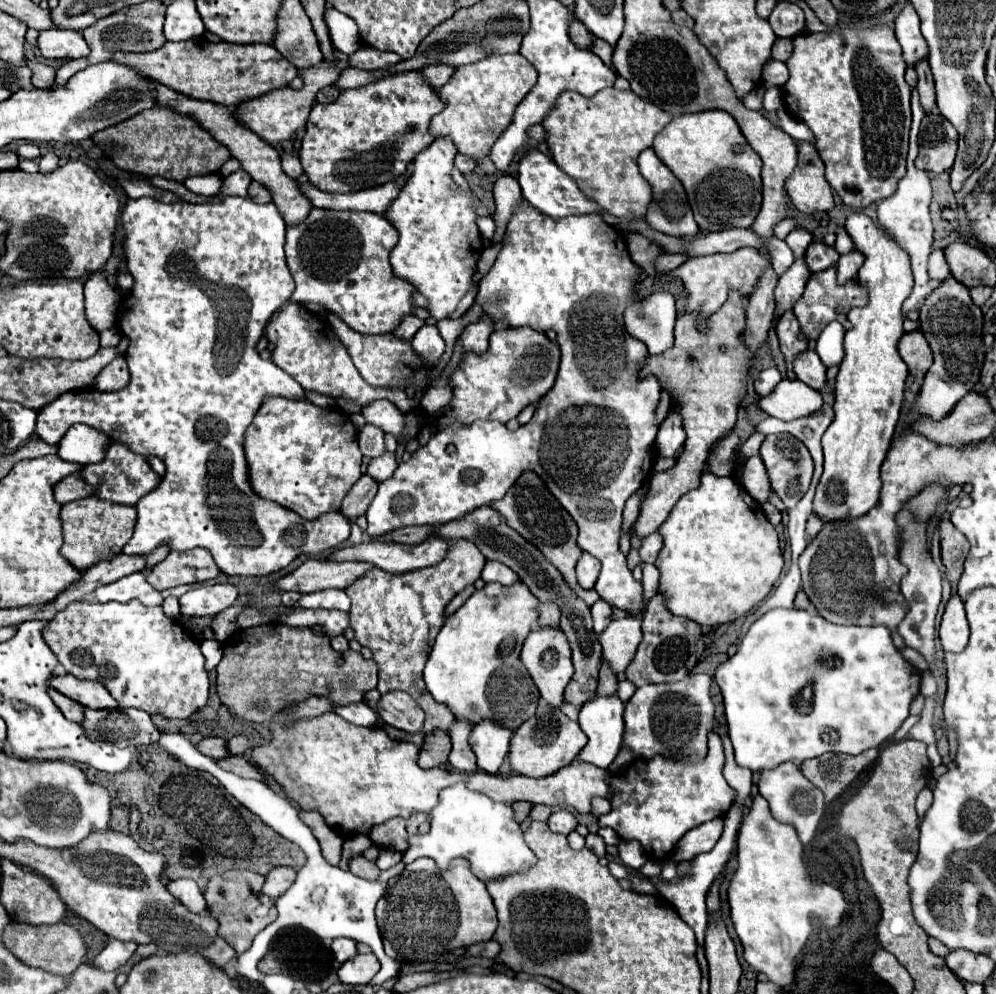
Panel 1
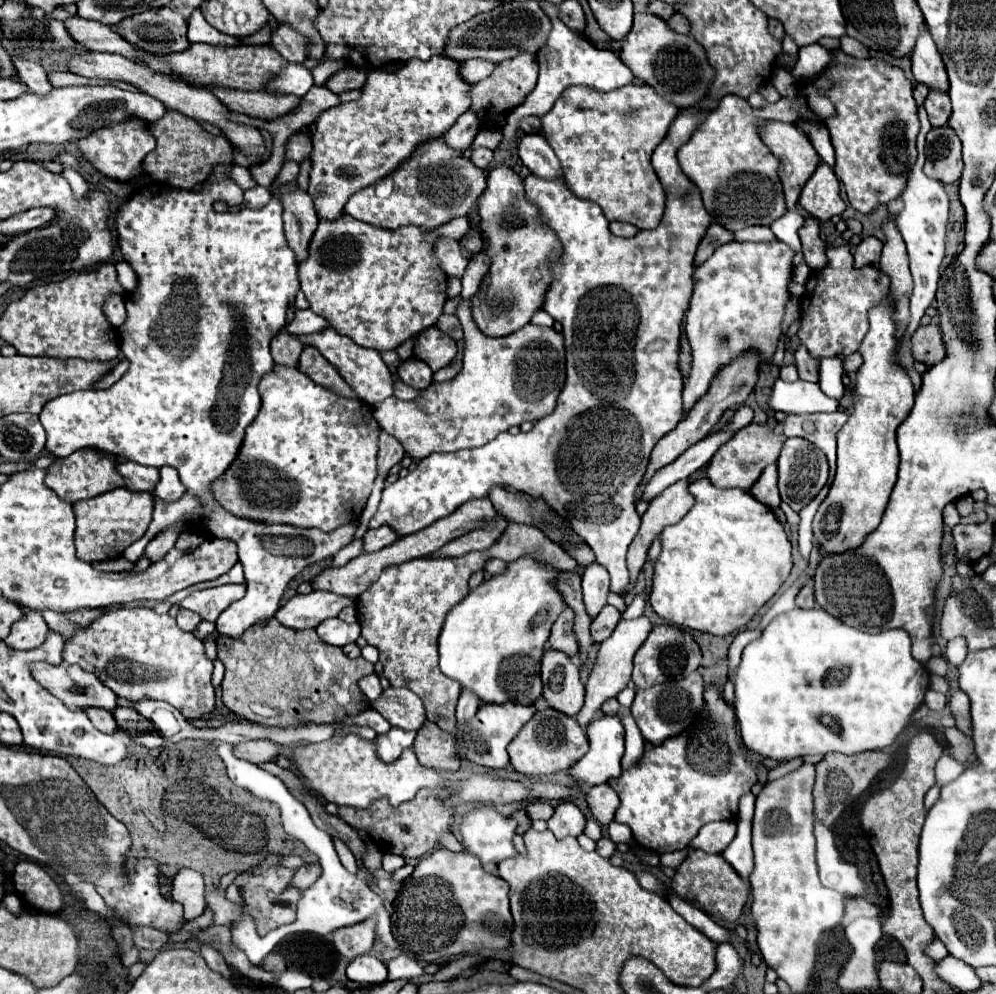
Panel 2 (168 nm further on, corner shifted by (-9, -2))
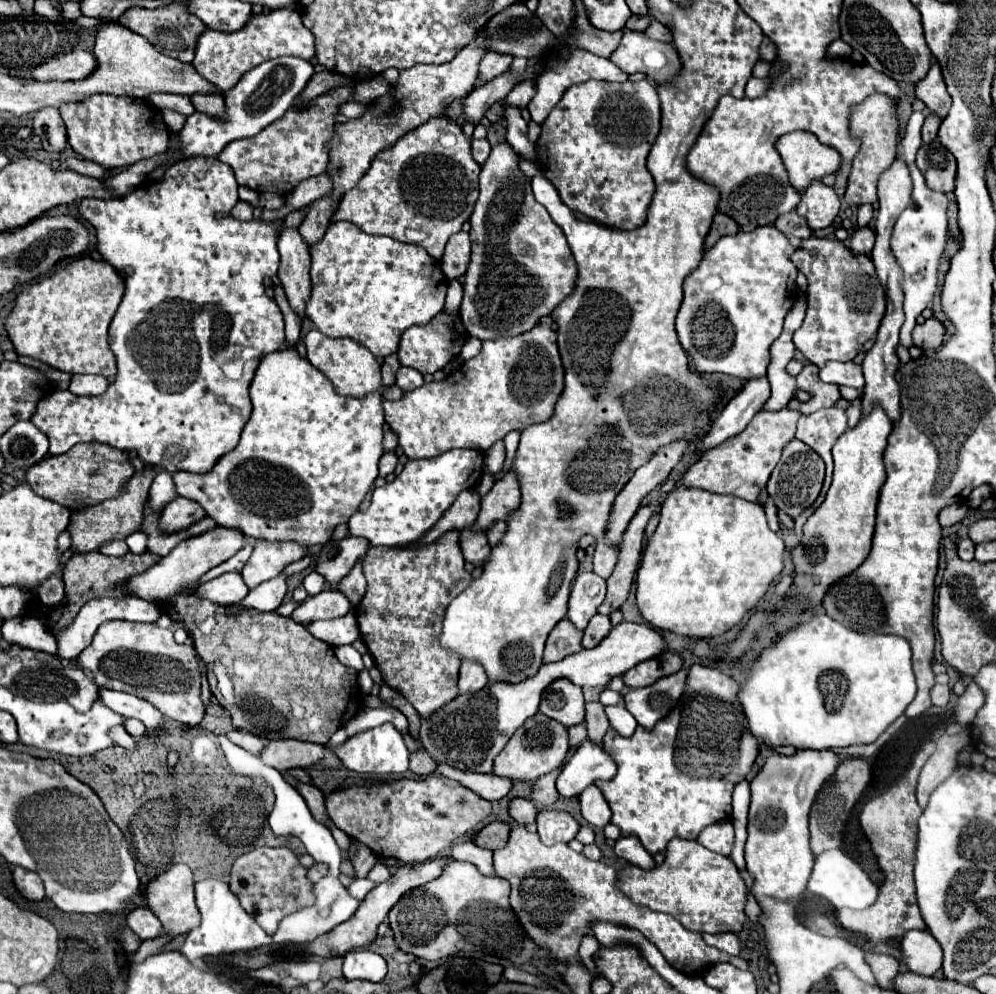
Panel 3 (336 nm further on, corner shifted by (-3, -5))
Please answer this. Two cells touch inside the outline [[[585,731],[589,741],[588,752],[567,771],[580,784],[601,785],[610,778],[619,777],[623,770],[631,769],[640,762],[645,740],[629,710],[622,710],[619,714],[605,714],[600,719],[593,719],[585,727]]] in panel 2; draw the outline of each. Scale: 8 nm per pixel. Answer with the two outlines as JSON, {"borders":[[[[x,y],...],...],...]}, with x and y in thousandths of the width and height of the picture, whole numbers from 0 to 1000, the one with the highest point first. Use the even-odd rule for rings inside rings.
{"borders":[[[[632,714],[622,715],[628,733],[628,758],[623,765],[626,775],[634,774],[643,767],[647,758],[648,744],[645,742]]],[[[607,718],[602,723],[595,723],[587,731],[587,735],[591,745],[590,757],[569,778],[582,789],[593,791],[603,790],[612,783],[621,782],[626,776],[623,765],[628,758],[628,733],[623,718]]]]}

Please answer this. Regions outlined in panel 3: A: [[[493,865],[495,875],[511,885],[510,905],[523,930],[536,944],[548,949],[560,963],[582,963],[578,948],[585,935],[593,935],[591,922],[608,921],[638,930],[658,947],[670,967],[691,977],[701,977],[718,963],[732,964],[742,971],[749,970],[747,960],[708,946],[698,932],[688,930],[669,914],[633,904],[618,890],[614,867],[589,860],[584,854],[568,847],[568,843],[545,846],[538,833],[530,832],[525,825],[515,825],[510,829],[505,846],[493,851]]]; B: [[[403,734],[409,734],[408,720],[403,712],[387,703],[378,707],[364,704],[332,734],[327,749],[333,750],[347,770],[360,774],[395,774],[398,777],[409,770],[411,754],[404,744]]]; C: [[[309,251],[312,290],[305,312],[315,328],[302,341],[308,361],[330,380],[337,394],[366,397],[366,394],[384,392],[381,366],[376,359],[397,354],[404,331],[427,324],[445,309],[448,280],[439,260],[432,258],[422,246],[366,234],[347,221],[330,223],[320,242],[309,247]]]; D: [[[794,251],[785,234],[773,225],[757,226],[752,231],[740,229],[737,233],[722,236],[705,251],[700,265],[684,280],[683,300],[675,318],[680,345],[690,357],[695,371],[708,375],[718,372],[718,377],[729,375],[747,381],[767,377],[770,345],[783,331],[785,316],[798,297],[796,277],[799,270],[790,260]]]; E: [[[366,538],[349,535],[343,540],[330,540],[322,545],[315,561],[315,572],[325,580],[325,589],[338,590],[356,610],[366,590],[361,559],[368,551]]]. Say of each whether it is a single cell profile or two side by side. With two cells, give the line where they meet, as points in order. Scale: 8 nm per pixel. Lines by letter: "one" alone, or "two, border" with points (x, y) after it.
A: one
B: two, border (402, 734), (390, 722), (385, 721), (374, 727), (356, 732), (333, 750)
C: two, border (314, 328), (331, 337), (349, 336), (364, 345), (376, 358)
D: one
E: two, border (360, 561), (337, 584), (337, 589)

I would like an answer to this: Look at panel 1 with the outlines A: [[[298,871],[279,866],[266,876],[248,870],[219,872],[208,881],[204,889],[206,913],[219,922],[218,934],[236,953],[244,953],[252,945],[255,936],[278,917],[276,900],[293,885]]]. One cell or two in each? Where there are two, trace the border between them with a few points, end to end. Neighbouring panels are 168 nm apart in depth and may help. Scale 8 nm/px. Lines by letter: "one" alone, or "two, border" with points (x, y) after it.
A: two, border (265, 876), (261, 891), (275, 900)

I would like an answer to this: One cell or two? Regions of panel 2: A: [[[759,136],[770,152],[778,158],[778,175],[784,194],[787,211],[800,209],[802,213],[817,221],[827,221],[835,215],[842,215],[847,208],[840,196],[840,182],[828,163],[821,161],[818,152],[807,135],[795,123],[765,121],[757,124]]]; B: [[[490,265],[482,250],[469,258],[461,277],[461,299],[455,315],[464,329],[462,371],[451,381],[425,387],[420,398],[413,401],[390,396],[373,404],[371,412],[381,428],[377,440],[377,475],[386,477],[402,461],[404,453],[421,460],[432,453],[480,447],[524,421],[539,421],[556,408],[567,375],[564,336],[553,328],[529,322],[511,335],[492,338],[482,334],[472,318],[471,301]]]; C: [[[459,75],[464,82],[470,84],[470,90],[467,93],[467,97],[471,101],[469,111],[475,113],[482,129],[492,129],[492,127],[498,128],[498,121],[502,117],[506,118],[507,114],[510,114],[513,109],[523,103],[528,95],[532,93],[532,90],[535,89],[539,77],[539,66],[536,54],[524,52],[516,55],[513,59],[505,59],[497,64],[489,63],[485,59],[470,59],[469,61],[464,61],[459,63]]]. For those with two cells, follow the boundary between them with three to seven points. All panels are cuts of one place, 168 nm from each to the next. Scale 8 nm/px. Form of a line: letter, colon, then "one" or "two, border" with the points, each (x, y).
A: two, border (821, 161), (801, 188), (797, 200), (798, 208)
B: two, border (381, 430), (389, 432), (399, 442), (405, 452)
C: two, border (495, 64), (487, 76), (470, 84)

